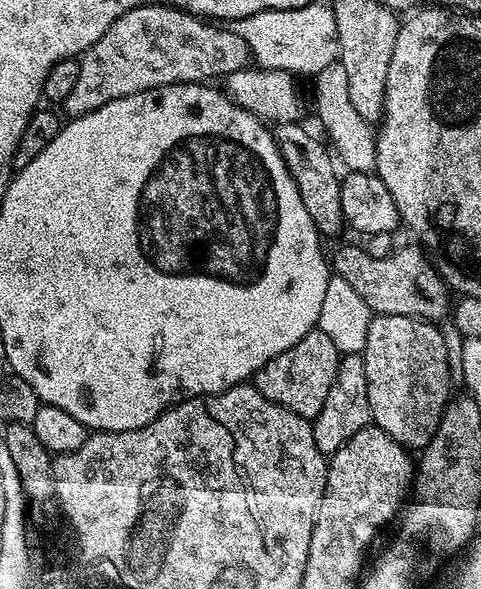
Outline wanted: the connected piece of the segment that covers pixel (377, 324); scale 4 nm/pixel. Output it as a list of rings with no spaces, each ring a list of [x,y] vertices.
[[[373,314],[370,321],[370,329],[366,333],[366,345],[363,349],[364,364],[366,365],[366,389],[370,396],[370,413],[372,414],[372,423],[377,427],[381,427],[387,435],[394,437],[394,441],[398,441],[405,449],[422,449],[434,437],[434,433],[438,429],[438,425],[444,416],[444,408],[450,402],[450,394],[448,390],[452,387],[452,371],[454,375],[454,367],[448,364],[448,343],[444,340],[444,335],[439,331],[435,322],[426,319],[415,319],[414,317],[402,317],[401,315],[377,315]]]

